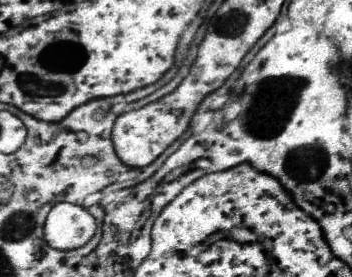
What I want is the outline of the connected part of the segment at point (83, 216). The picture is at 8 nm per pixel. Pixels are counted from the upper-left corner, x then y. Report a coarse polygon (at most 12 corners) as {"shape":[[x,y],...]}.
{"shape":[[57,203],[45,221],[45,241],[59,251],[83,247],[95,217]]}

